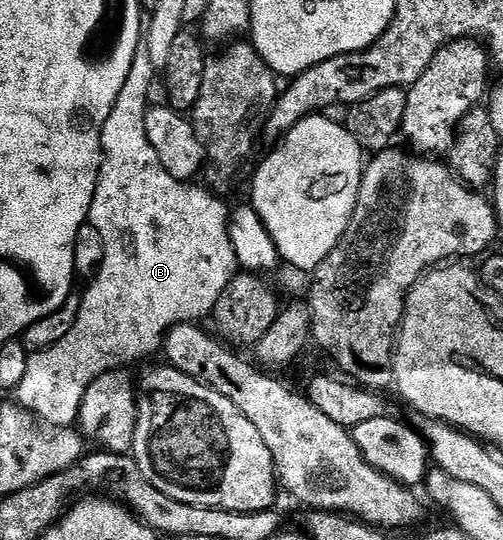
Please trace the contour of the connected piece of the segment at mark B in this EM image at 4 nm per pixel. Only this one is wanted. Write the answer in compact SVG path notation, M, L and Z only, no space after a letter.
M145 40L139 41L138 47L136 48L136 60L132 60L132 68L128 71L128 80L124 80L124 88L120 88L120 96L116 96L116 104L112 104L112 112L108 112L108 120L104 120L104 128L102 129L102 153L104 155L102 159L102 167L100 168L100 172L98 173L98 183L96 184L96 192L94 193L94 199L92 200L92 208L90 209L90 217L88 219L89 225L92 227L94 225L94 230L98 233L98 238L102 241L102 267L98 270L98 275L94 278L94 283L91 284L90 287L86 290L86 295L82 298L82 303L78 306L78 315L74 318L74 327L71 328L70 331L67 332L66 335L63 336L59 342L54 342L51 344L47 350L34 350L31 353L30 359L28 360L28 368L24 371L24 380L20 380L20 384L18 385L18 389L16 391L16 402L17 405L23 406L26 410L29 410L31 414L34 415L35 418L38 419L39 422L47 425L47 426L68 426L73 427L78 420L78 413L80 412L80 404L84 400L84 392L88 392L88 386L92 384L92 380L96 380L100 377L100 375L106 373L108 370L113 370L115 368L121 367L123 364L130 364L126 362L134 362L137 358L146 358L149 354L154 354L163 349L166 333L169 332L171 328L174 326L181 326L183 324L194 324L199 320L198 318L206 318L209 319L211 315L214 313L214 305L220 300L220 296L224 292L224 288L228 288L228 284L234 278L235 274L239 273L240 265L237 260L236 252L233 250L232 240L230 239L230 217L231 217L231 207L226 207L224 203L221 202L223 200L217 193L211 192L205 185L195 184L193 181L181 182L180 180L176 180L176 176L172 176L172 172L168 172L168 168L164 168L164 164L160 164L160 156L156 156L156 148L153 144L148 140L148 136L146 135L146 129L144 128L144 120L146 119L146 111L148 107L151 105L152 99L150 99L150 89L154 86L154 77L156 77L156 71L154 69L154 65L152 64L152 59L148 56L148 44Z

